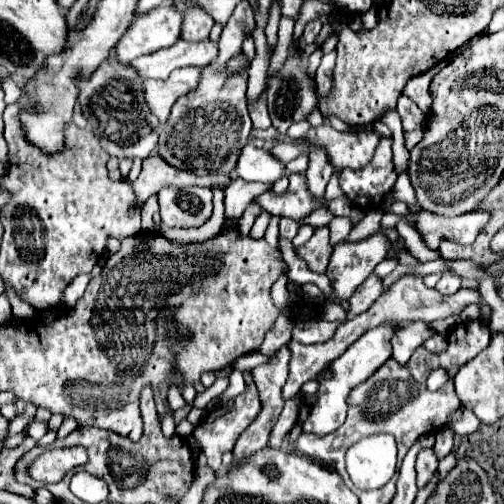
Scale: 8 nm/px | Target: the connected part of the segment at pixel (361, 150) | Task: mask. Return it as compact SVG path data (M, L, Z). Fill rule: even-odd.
M328 123L322 127L310 127L310 131L298 139L298 143L306 141L308 149L306 153L314 151L316 147L322 147L332 163L334 169L362 169L372 161L374 149L378 145L380 135L376 131L352 131L352 133L340 133L332 131Z

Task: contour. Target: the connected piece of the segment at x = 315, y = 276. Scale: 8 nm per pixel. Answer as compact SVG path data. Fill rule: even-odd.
M278 237L278 241L280 241L282 257L284 257L284 261L286 261L288 267L290 267L290 279L296 281L296 283L300 283L300 285L302 285L302 283L314 283L316 287L321 289L327 300L339 304L348 312L348 301L338 299L336 295L334 295L332 286L328 283L328 277L326 277L326 275L320 275L320 273L314 273L314 271L306 265L306 261L296 255L296 251L294 251L294 247L292 247L292 243L290 243L288 239L280 239L280 237Z

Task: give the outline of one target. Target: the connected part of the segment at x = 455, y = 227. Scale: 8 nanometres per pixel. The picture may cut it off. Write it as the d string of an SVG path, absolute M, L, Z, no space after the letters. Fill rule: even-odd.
M420 209L416 217L418 217L416 229L422 233L430 249L438 249L444 239L463 245L472 244L482 231L482 227L490 221L488 211L474 211L458 217L442 217Z

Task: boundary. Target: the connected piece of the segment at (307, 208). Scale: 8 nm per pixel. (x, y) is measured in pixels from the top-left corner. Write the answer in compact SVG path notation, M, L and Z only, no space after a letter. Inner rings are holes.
M290 175L290 185L288 191L278 195L278 193L264 193L254 197L254 203L276 217L290 217L290 219L302 219L310 215L314 209L322 207L324 201L314 201L312 195L306 191L306 177L304 175Z

